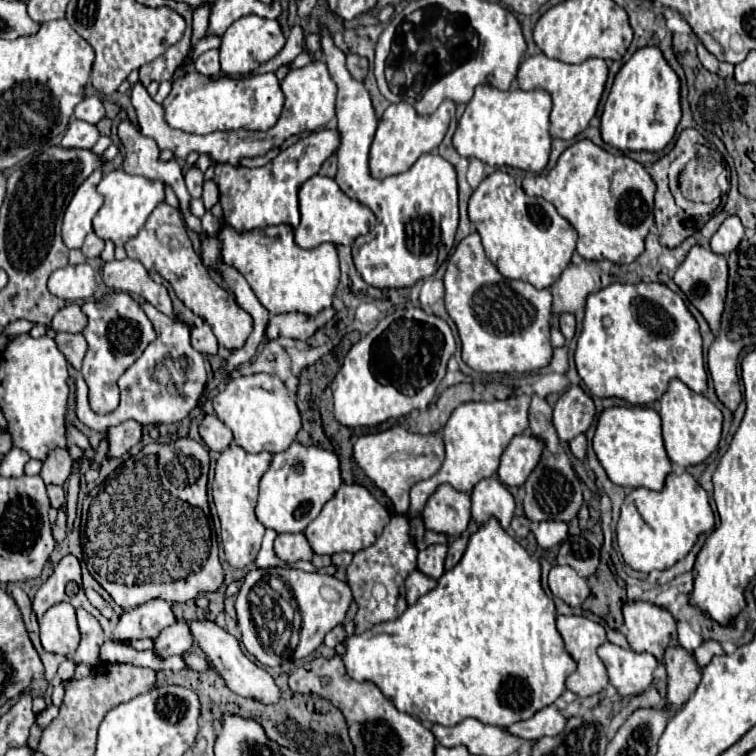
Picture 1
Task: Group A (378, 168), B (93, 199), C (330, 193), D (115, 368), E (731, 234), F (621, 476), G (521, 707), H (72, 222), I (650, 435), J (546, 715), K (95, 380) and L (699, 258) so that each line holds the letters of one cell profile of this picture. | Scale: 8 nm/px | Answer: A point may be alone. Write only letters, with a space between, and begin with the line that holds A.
A
B H
C
D K
E
F I
G
J
L

